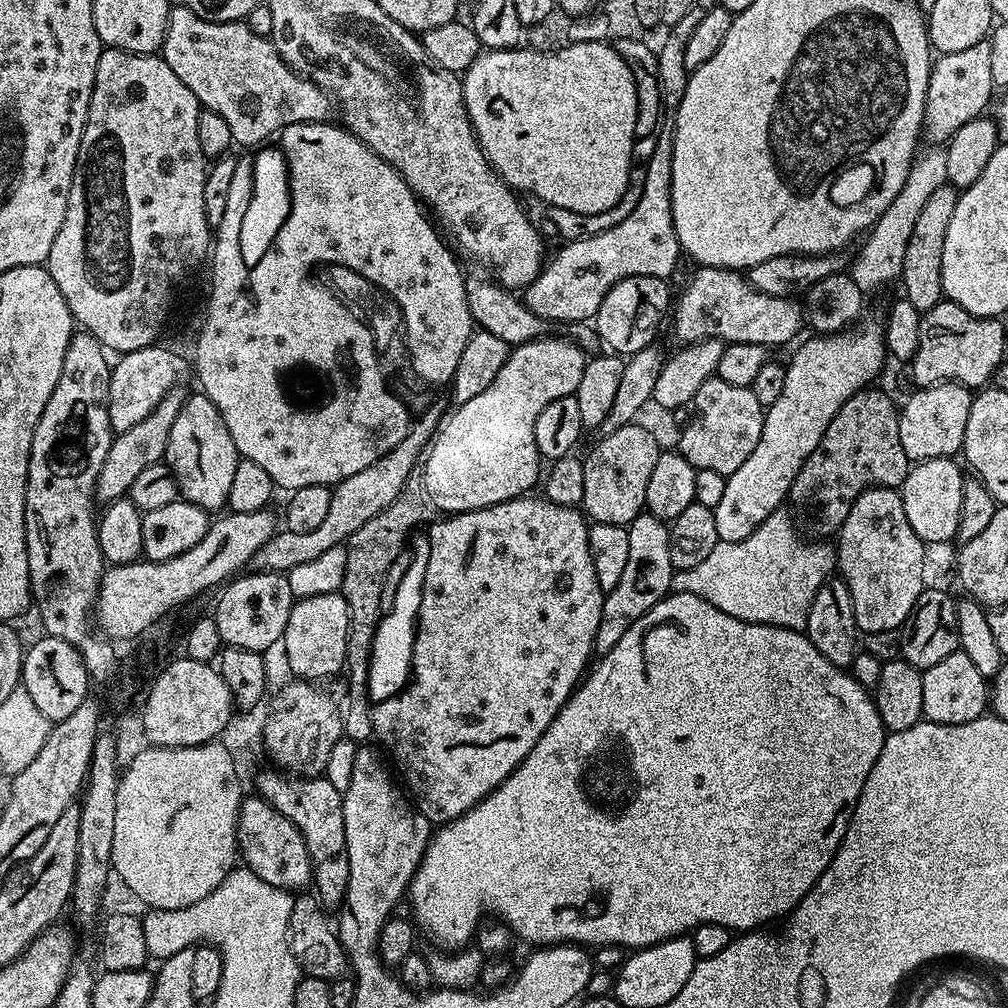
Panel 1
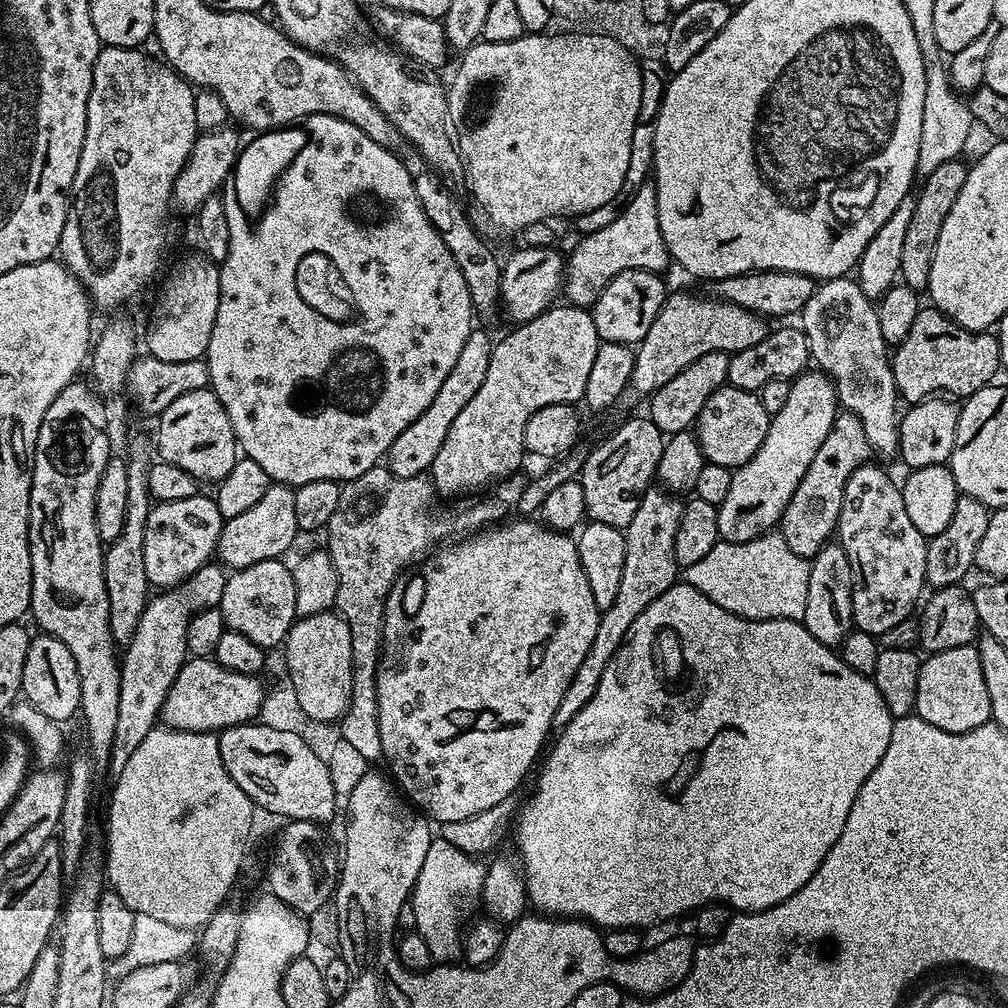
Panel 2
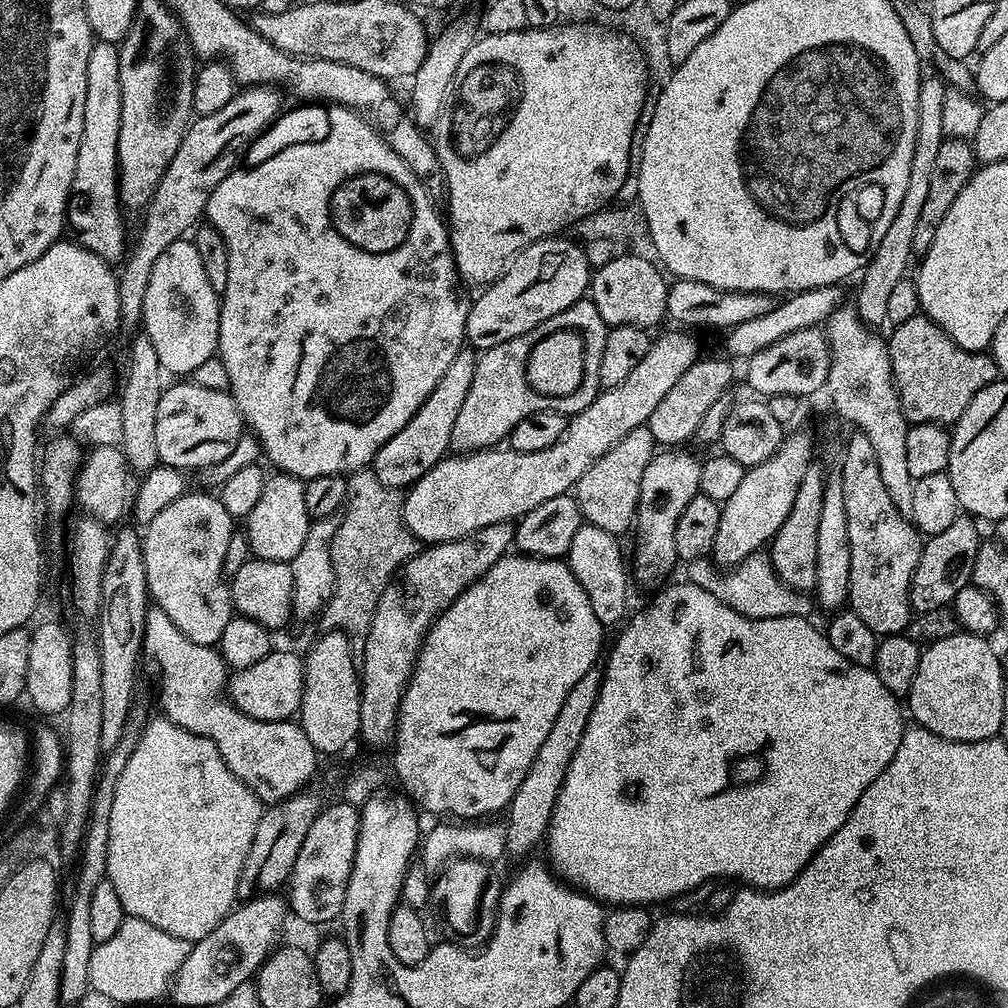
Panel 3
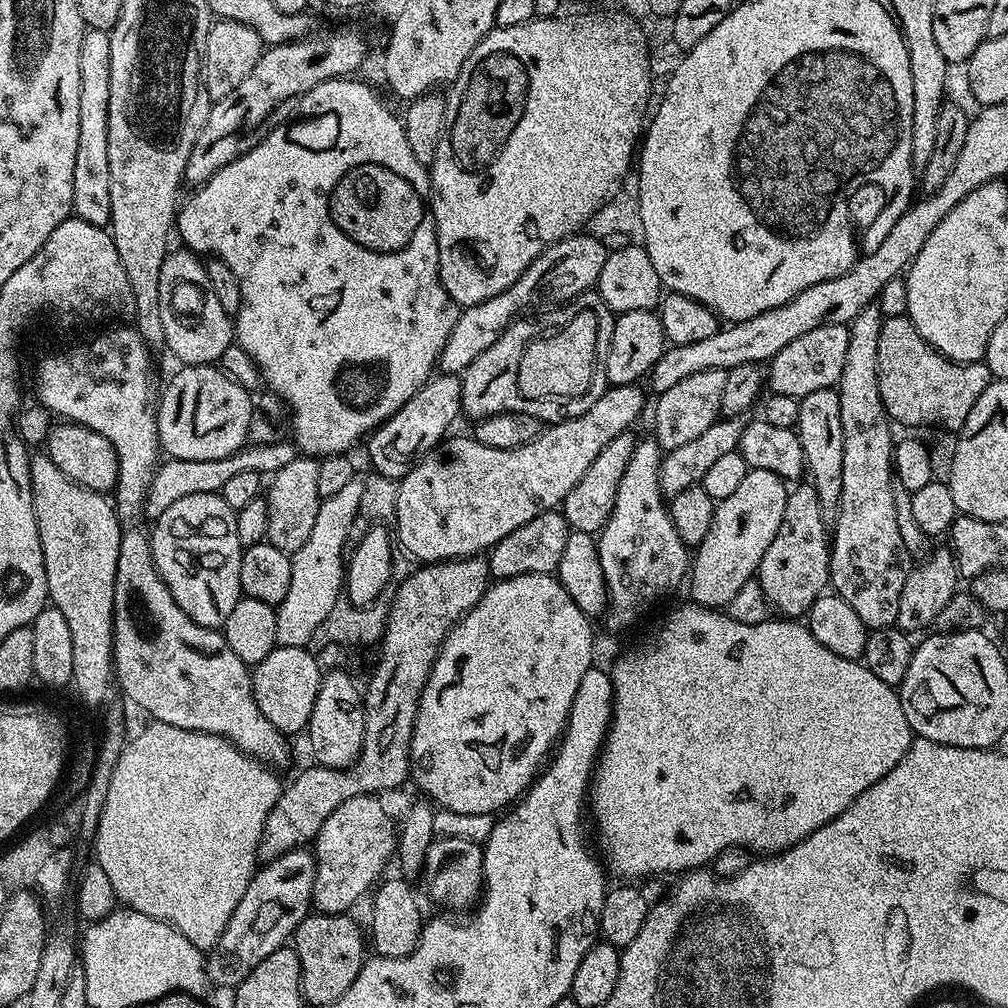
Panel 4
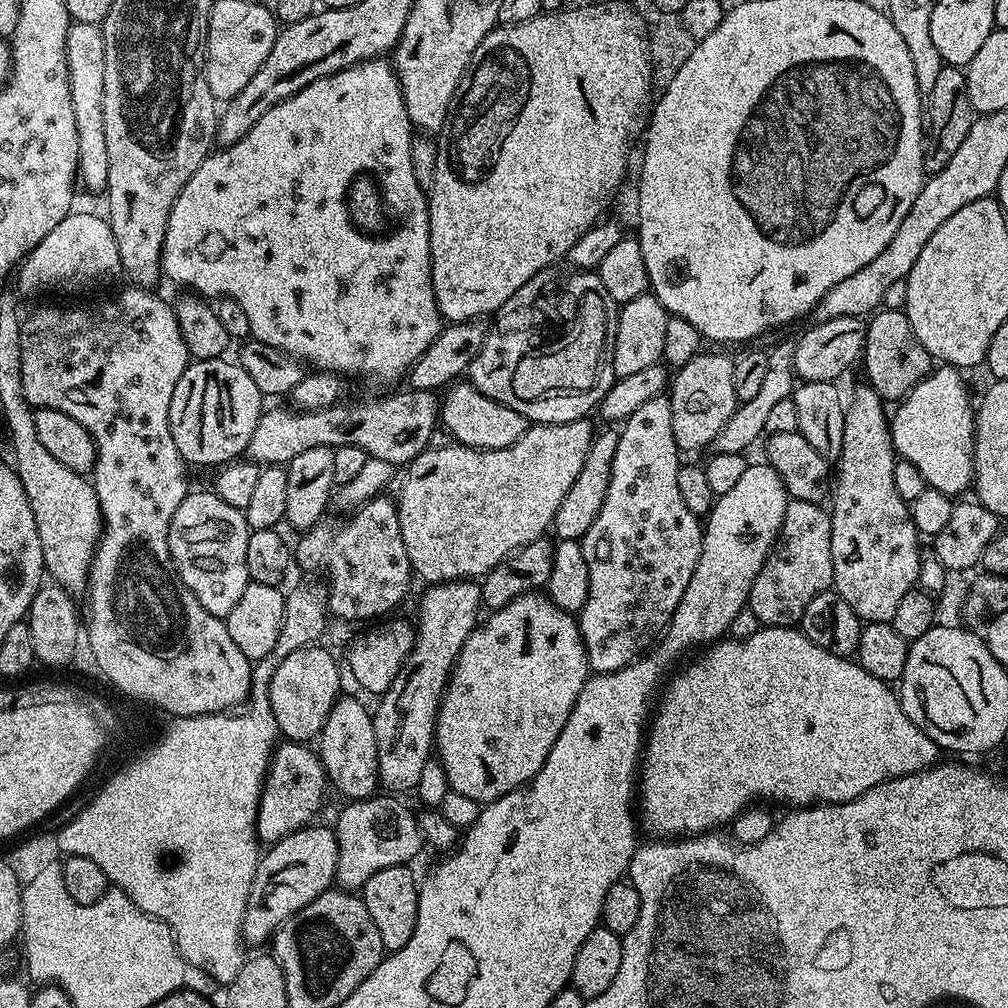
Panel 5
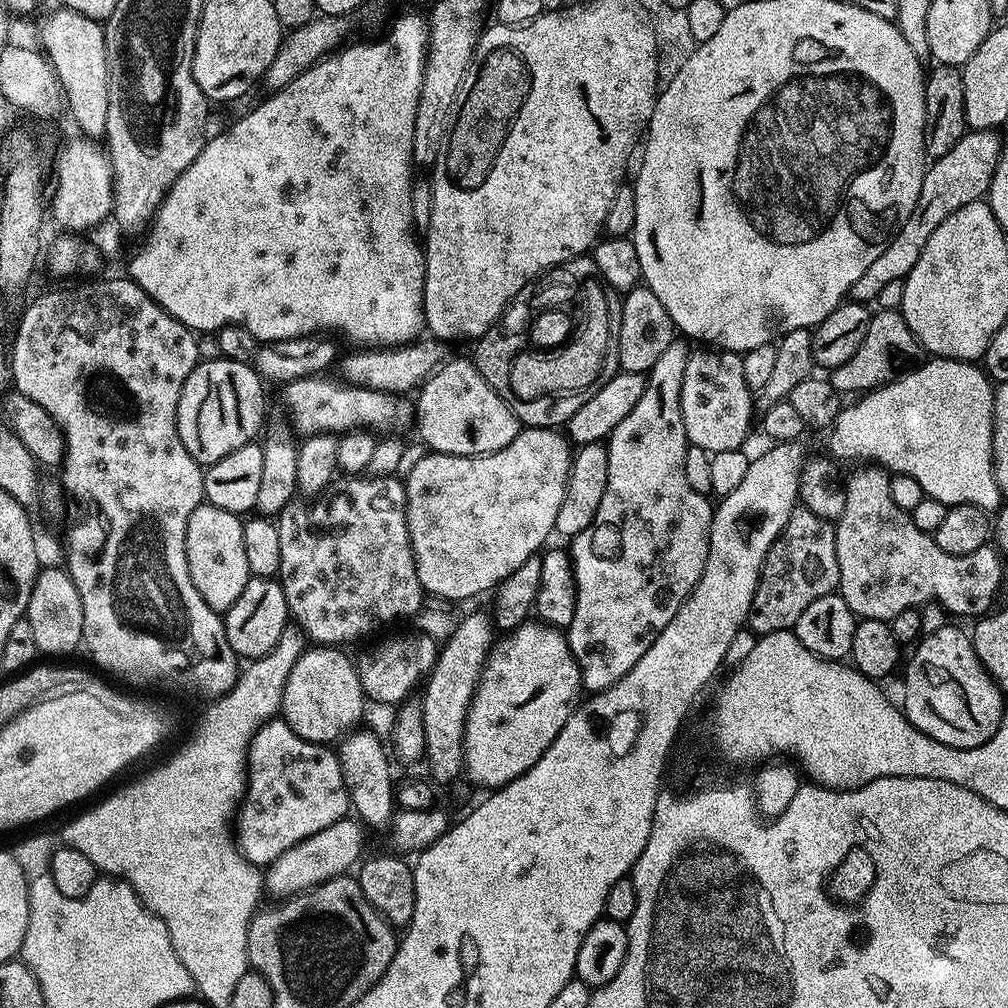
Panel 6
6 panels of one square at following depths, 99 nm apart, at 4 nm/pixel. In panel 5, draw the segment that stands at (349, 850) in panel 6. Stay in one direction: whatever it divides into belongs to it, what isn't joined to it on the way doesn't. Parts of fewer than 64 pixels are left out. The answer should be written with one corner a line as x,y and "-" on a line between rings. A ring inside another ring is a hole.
316,827
300,828
297,832
290,833
286,838
282,838
278,843
271,845
267,849
268,853
265,856
263,853
257,859
254,882
250,886
250,898
248,899
242,930
240,931
245,945
267,945
272,939
273,932
280,925
284,924
298,910
302,910
310,902
314,902
314,898
318,898
323,892
329,891
333,887
336,877
336,863
338,862
336,833
331,827

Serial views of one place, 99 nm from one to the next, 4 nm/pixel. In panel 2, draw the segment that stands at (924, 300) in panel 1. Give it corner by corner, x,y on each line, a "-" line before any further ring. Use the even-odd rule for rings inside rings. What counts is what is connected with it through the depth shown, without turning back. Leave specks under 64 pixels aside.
957,158
943,162
923,181
920,192
916,196
916,209
910,217
910,227
906,230
906,239
902,245
902,266
898,273
899,279
920,294
930,282
930,266
934,262
934,246
938,246
938,234
942,234
942,222
946,222
946,214
954,207
958,194
962,194
962,186
966,186
969,165

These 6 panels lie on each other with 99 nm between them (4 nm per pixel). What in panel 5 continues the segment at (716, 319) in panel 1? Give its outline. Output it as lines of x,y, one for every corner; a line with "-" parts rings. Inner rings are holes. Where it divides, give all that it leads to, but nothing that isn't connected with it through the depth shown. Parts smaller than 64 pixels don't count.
591,419
571,420
565,424
532,424
525,427
522,438
505,448
467,448
465,444
447,442
441,448
429,446
424,451
419,452
412,463
407,465
404,476
404,485
400,488
398,495
398,507
396,513
400,519
400,529
402,530
402,542
406,546
406,554
410,558
410,566
417,577
420,576
429,585
446,584
450,580
476,580
483,578
488,572
494,570
499,564
508,560
513,554
519,552
526,545
541,539
551,529
552,519
562,506
562,498
566,498
566,490
574,486
574,478
578,478
578,470
582,470
582,462
586,462
586,454
592,445
594,427

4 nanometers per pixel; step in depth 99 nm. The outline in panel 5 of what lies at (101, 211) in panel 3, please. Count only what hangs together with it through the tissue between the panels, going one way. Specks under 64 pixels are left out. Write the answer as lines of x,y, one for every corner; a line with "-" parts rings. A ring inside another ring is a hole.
73,23
66,38
66,62
70,78
70,102
74,102
74,126
78,130
78,180
92,192
103,193
108,187
110,174
110,158
106,155
106,122
102,114
102,74
106,70
106,42
104,29
100,24

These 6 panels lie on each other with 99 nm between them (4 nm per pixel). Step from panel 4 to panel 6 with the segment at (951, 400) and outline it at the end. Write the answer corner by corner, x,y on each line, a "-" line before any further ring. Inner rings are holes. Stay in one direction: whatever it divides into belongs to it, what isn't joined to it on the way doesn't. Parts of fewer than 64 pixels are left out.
899,311
880,312
877,316
875,313
869,319
866,334
862,338
862,344
858,346
858,350
854,350
852,357
846,362
842,362
842,366
831,369
830,381
833,390
839,394
871,392
873,388
880,388
883,384
889,384
896,379
913,363
911,360
916,355
921,355
921,352
920,345
916,343
914,334
906,326
904,317
900,315

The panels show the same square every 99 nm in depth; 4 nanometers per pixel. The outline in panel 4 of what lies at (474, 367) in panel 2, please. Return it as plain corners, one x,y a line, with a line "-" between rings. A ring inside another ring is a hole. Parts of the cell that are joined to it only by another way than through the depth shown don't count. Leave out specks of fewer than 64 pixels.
433,375
432,379
427,380
422,386
422,390
418,390
418,394
414,394
414,398
406,402
406,406
402,406
386,423
367,437
368,456
376,467
373,469
379,475
399,481
421,458
427,456
449,435
448,427
462,416
460,381
459,375

